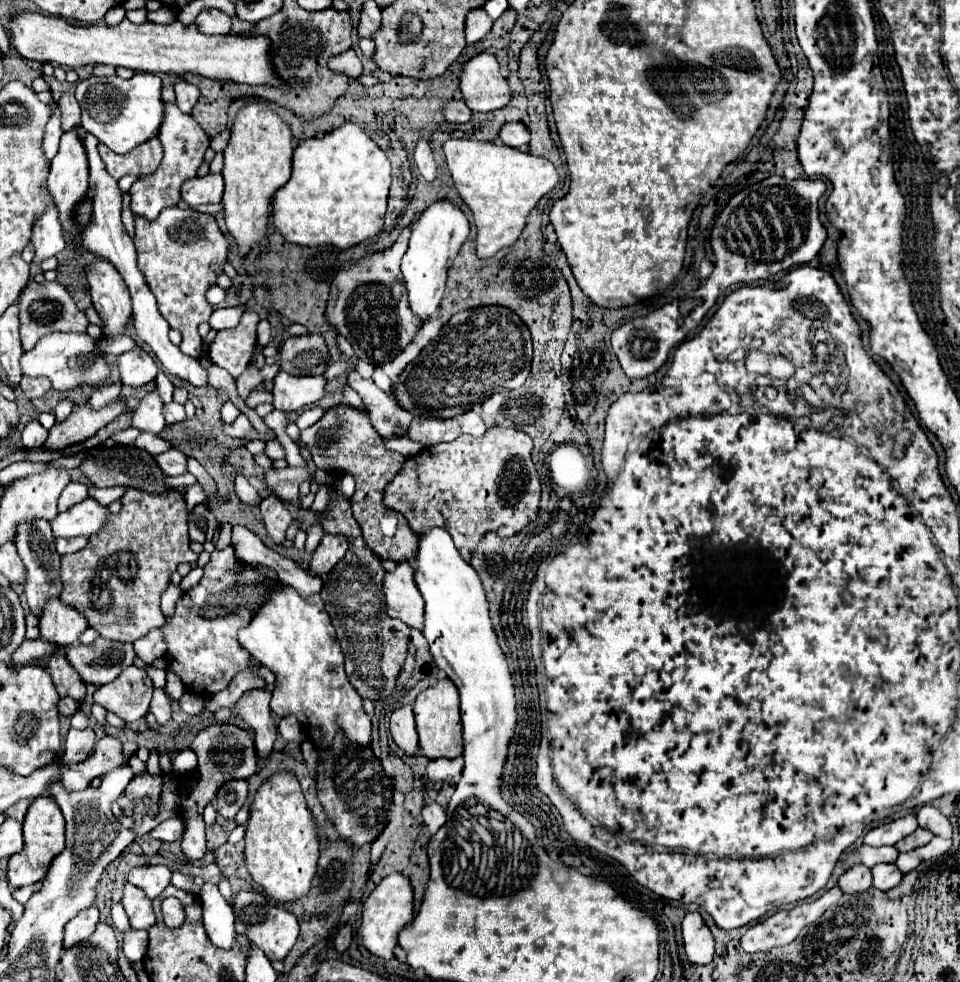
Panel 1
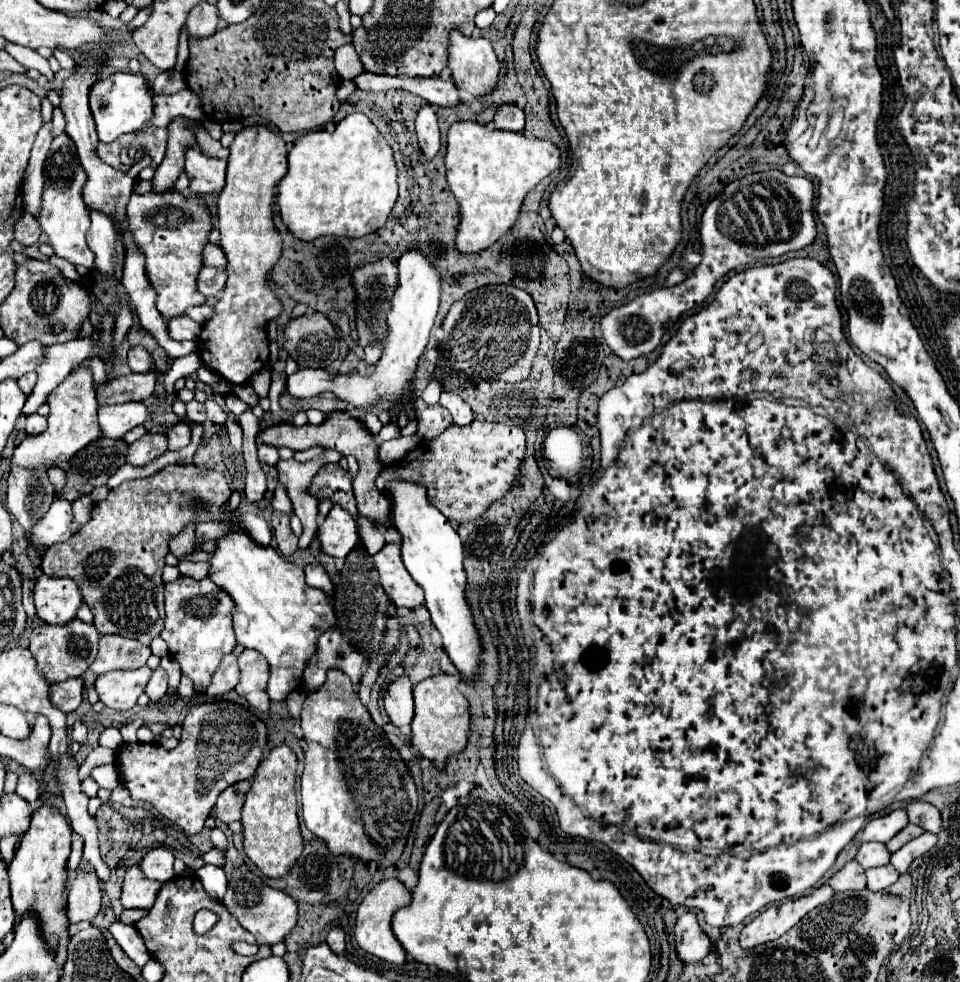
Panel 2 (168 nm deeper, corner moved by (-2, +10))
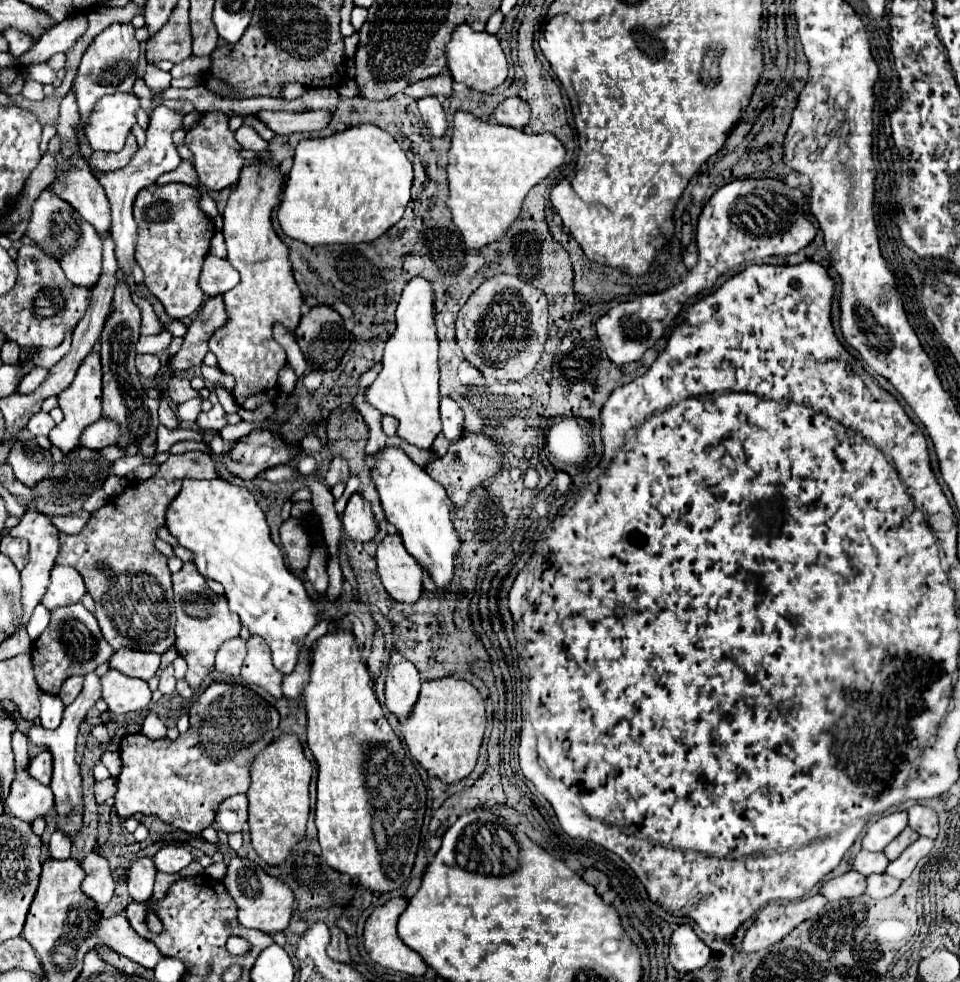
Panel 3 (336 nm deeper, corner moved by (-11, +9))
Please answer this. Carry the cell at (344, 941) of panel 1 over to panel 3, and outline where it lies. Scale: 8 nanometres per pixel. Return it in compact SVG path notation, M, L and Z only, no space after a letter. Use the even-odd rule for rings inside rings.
M338 926L330 928L330 934L332 934L332 940L330 940L330 946L328 946L328 956L338 960L338 962L350 962L346 934Z

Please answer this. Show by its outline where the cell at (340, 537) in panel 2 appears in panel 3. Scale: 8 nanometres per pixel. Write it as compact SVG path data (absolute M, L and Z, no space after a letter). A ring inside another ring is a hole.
M360 494L350 496L348 506L342 514L342 528L352 542L364 544L376 536L378 526L374 524L374 514L370 510L370 504Z

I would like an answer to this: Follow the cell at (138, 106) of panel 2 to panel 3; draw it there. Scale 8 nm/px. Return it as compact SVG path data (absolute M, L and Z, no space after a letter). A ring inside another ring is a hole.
M110 94L96 102L90 124L84 128L92 150L118 152L136 124L140 100L134 94Z

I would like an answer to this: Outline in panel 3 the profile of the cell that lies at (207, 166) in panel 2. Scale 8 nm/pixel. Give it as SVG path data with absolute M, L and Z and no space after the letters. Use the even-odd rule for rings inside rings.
M206 112L202 116L200 126L188 130L186 146L194 154L194 168L198 172L202 186L206 186L208 190L224 190L226 186L238 182L240 170L244 166L244 158L240 158L238 154L240 144L234 140L234 132L230 132L228 116L224 112Z

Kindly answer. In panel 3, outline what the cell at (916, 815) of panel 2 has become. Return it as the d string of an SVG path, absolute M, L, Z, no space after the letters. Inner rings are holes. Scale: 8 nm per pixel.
M912 806L908 810L908 826L912 830L916 830L920 836L928 836L928 838L936 838L938 836L938 814L928 808L928 806Z

